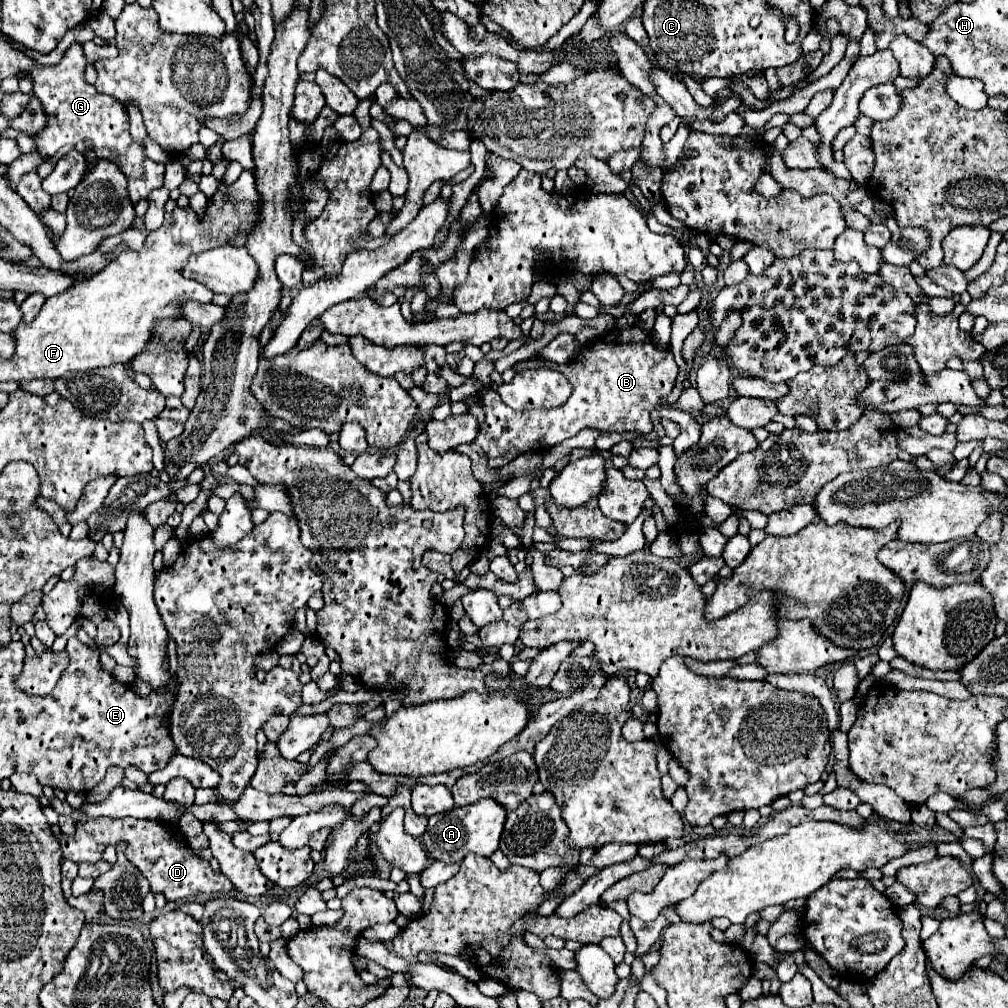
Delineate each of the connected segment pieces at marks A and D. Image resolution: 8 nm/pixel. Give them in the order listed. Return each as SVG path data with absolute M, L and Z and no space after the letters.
M479 800L467 804L467 808L453 808L451 812L435 814L429 818L429 826L423 834L423 846L431 858L445 864L459 864L467 852L491 856L499 848L499 838L505 824L505 808L497 800Z
M79 818L75 822L75 834L59 834L59 844L63 858L71 862L99 862L99 850L105 850L109 844L125 842L125 856L131 864L139 866L139 872L149 880L151 892L161 892L169 902L177 902L197 894L215 894L215 892L231 892L233 884L223 876L215 874L207 860L199 858L185 842L181 832L175 832L175 824L163 824L161 820L137 820L137 818Z

